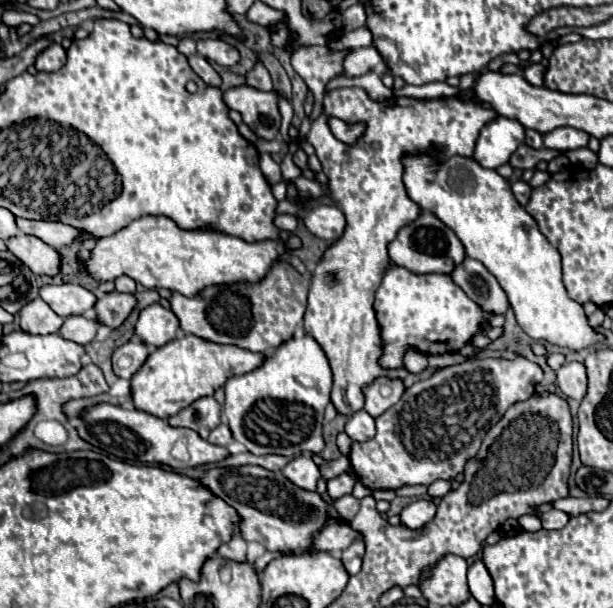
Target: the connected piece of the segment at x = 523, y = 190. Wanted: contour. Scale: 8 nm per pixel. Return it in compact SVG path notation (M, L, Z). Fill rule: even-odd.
M517 180L517 182L511 186L511 190L513 190L513 194L515 194L517 202L519 202L521 206L527 206L527 200L531 198L533 188L531 188L531 186L529 186L525 180Z

